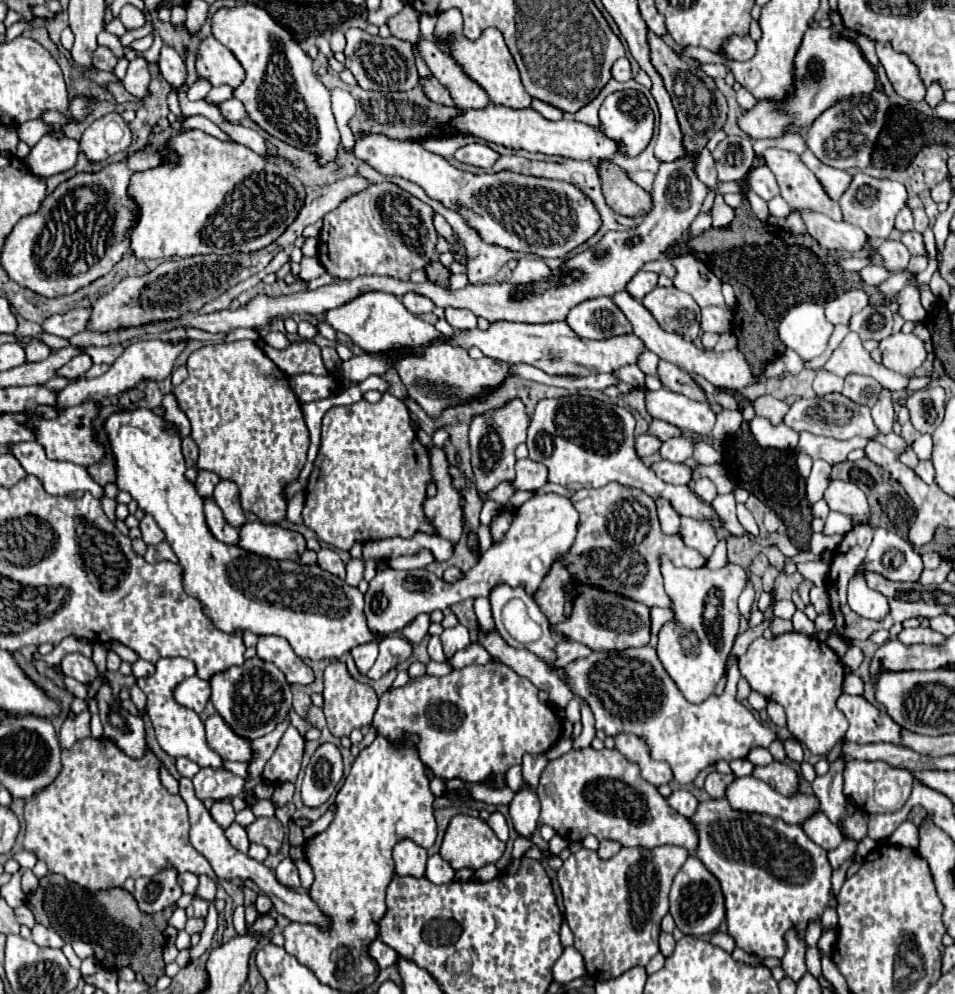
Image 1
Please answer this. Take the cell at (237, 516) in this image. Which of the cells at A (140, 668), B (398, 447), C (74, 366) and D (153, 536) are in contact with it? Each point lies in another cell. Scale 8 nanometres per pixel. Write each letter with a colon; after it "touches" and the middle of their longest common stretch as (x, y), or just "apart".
A: apart
B: apart
C: apart
D: apart

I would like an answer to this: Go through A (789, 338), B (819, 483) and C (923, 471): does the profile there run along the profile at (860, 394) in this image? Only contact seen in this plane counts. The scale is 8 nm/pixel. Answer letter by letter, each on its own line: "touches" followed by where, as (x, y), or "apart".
A: apart
B: apart
C: apart

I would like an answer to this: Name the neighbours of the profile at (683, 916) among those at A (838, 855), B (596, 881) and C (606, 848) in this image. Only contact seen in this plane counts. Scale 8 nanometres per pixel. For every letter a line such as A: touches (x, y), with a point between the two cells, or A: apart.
A: apart
B: touches (672, 883)
C: apart

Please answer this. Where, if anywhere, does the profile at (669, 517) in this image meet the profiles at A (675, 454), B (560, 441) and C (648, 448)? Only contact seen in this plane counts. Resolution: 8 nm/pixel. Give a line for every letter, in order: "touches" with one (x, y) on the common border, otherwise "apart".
A: apart
B: touches (670, 504)
C: apart

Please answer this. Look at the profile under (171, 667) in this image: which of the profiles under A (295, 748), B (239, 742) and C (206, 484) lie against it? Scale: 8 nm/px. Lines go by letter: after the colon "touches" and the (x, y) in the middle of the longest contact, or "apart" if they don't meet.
A: apart
B: touches (208, 744)
C: apart

